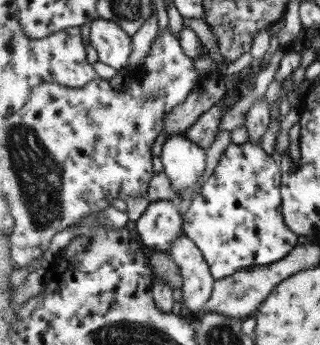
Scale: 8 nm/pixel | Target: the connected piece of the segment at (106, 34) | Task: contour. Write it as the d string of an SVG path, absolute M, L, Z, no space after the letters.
M104 18L95 19L89 27L89 39L99 55L98 59L102 63L121 71L128 65L128 57L132 55L132 37L117 22Z

